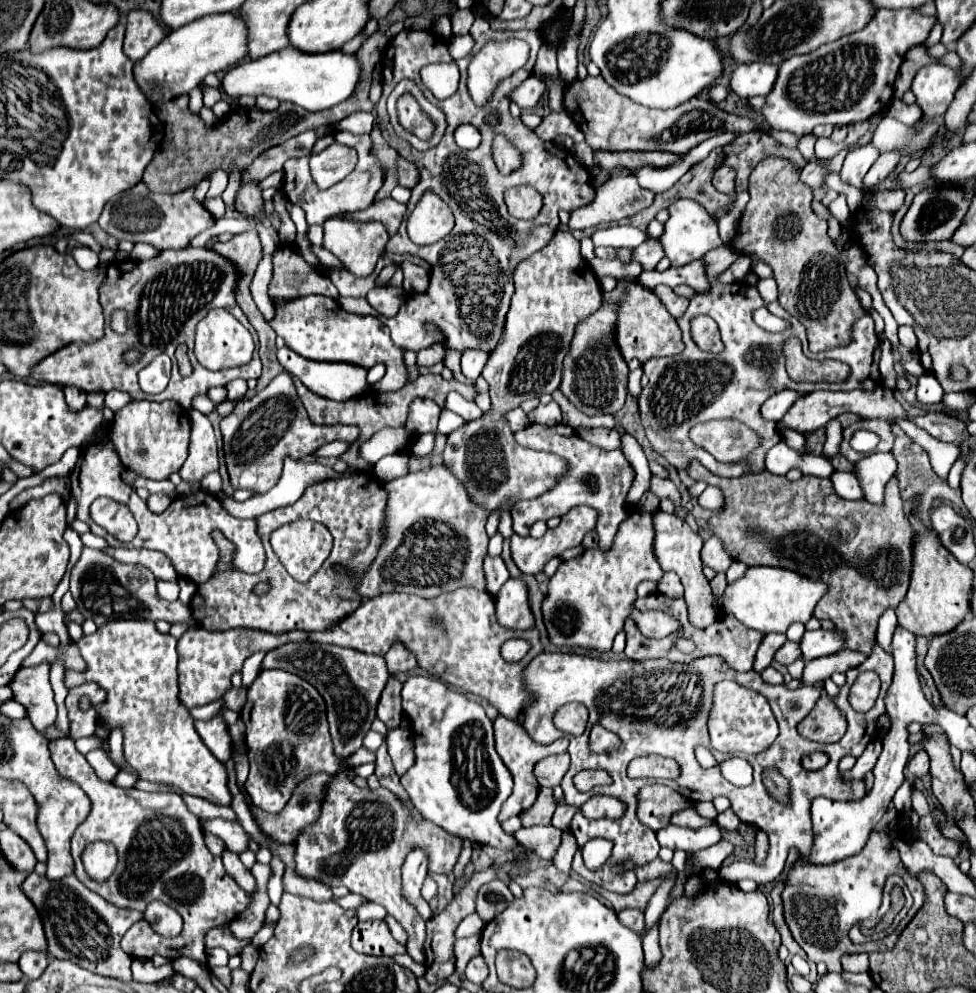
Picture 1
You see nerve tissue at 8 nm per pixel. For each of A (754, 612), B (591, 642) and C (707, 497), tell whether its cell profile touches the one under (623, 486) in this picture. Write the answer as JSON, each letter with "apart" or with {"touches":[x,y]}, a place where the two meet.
{"A":"apart","B":{"touches":[614,535]},"C":"apart"}

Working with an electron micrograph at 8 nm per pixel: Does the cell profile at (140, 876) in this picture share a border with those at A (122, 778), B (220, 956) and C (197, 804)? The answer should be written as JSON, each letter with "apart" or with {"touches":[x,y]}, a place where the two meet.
{"A":{"touches":[121,786]},"B":{"touches":[206,958]},"C":{"touches":[189,808]}}

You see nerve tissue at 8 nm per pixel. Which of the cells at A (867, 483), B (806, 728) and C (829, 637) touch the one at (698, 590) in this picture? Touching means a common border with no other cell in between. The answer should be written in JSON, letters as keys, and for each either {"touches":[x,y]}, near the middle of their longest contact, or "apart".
{"A":"apart","B":"apart","C":"apart"}

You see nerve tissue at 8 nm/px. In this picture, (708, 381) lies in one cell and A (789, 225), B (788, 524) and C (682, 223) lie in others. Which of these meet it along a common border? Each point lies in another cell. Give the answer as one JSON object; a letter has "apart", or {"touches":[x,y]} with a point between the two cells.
{"A":{"touches":[794,318]},"B":{"touches":[721,476]},"C":{"touches":[711,250]}}

